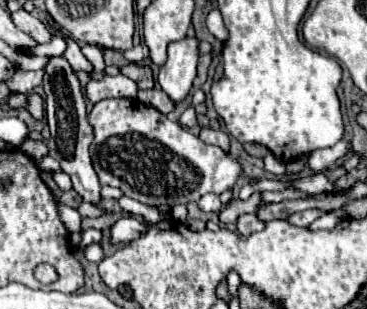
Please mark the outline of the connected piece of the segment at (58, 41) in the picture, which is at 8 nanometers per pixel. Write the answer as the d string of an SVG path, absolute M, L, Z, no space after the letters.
M52 36L49 43L36 45L31 48L30 53L34 56L60 56L64 54L66 48L67 44L63 39Z

